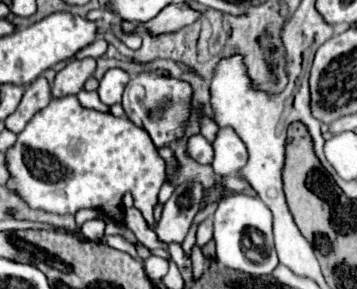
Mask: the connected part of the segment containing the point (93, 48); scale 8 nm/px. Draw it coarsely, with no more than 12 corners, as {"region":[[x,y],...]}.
{"region":[[96,38],[73,59],[100,58],[108,48],[104,38]]}

